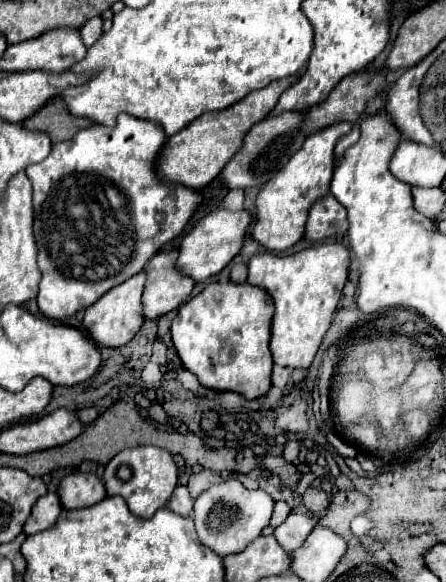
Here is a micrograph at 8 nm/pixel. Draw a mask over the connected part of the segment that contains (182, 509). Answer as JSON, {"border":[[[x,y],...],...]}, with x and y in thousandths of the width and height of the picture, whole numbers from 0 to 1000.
{"border":[[[395,835],[381,863],[377,863],[377,873],[404,887],[426,887],[430,883],[430,869],[435,869],[435,856],[426,852],[422,838],[417,835]]]}

